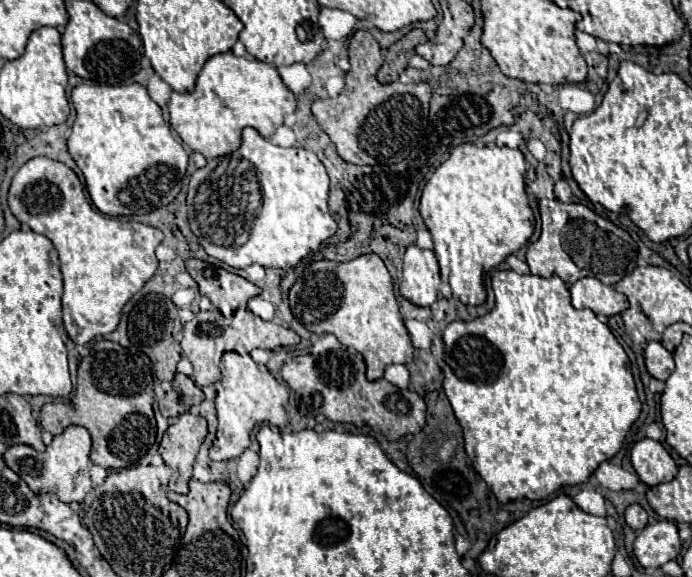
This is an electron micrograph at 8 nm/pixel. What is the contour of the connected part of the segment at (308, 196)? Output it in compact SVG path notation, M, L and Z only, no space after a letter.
M246 128L242 132L242 146L236 152L232 152L228 156L220 156L220 158L210 160L204 168L196 170L190 176L188 200L186 200L188 202L188 222L190 222L192 232L198 236L200 246L208 252L208 256L218 258L218 260L226 262L232 268L248 268L250 264L260 264L264 268L288 268L288 266L298 264L310 252L316 252L320 248L320 244L326 238L330 238L336 232L336 228L338 228L338 224L334 222L334 218L328 212L328 184L330 184L330 180L328 180L326 168L324 168L324 164L318 160L318 156L314 152L304 150L304 148L282 148L282 146L274 146L272 142L268 142L266 138L262 138L254 128Z

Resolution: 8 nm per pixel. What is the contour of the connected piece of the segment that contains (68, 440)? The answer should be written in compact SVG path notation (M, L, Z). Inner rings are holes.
M68 426L62 434L54 436L44 452L36 452L28 444L8 446L4 452L4 462L30 486L32 492L52 492L64 504L82 502L92 490L88 466L90 466L90 434L84 426Z

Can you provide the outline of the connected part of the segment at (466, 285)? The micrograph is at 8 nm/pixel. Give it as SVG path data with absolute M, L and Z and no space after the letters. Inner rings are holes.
M460 144L452 150L450 158L436 168L432 178L426 182L420 200L420 214L432 232L434 254L440 264L442 282L450 276L452 296L464 304L480 306L486 302L484 290L484 266L498 266L506 260L508 254L514 254L528 244L534 232L534 214L528 206L526 186L524 186L524 156L520 150L510 150L506 146L484 146Z

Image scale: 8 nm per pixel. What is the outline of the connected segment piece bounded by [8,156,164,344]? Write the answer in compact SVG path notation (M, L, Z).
M46 156L28 160L16 172L8 192L8 206L22 224L50 238L58 250L64 276L64 328L70 340L86 344L96 336L116 330L124 304L158 268L154 250L164 238L162 232L140 222L132 222L130 226L94 210L74 170Z

